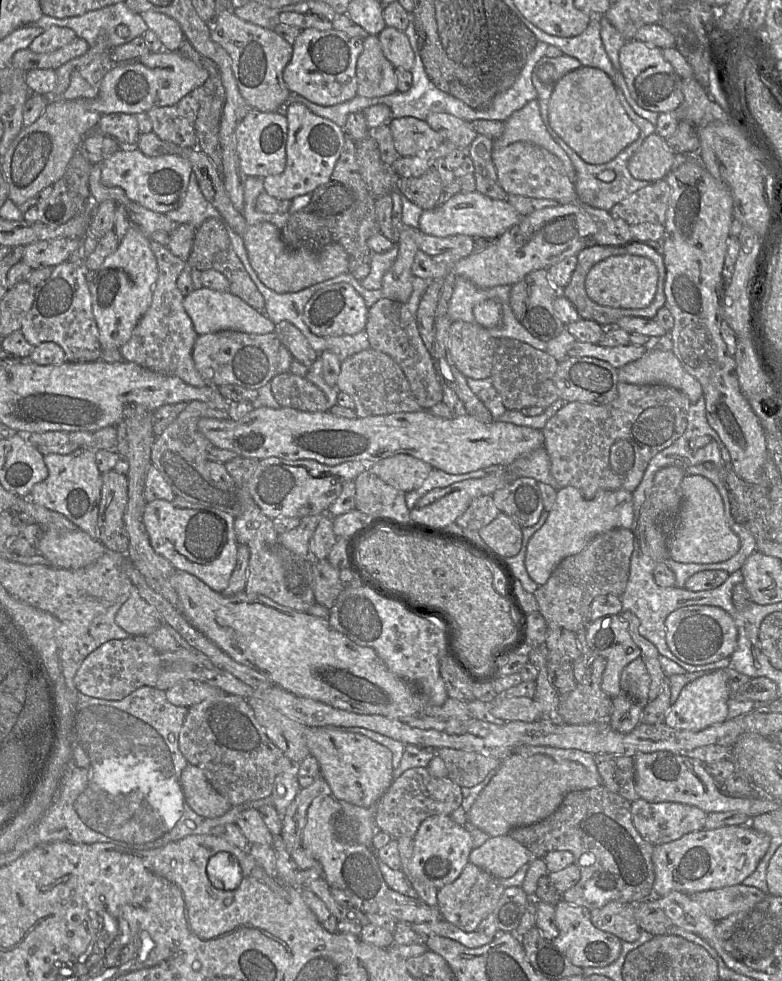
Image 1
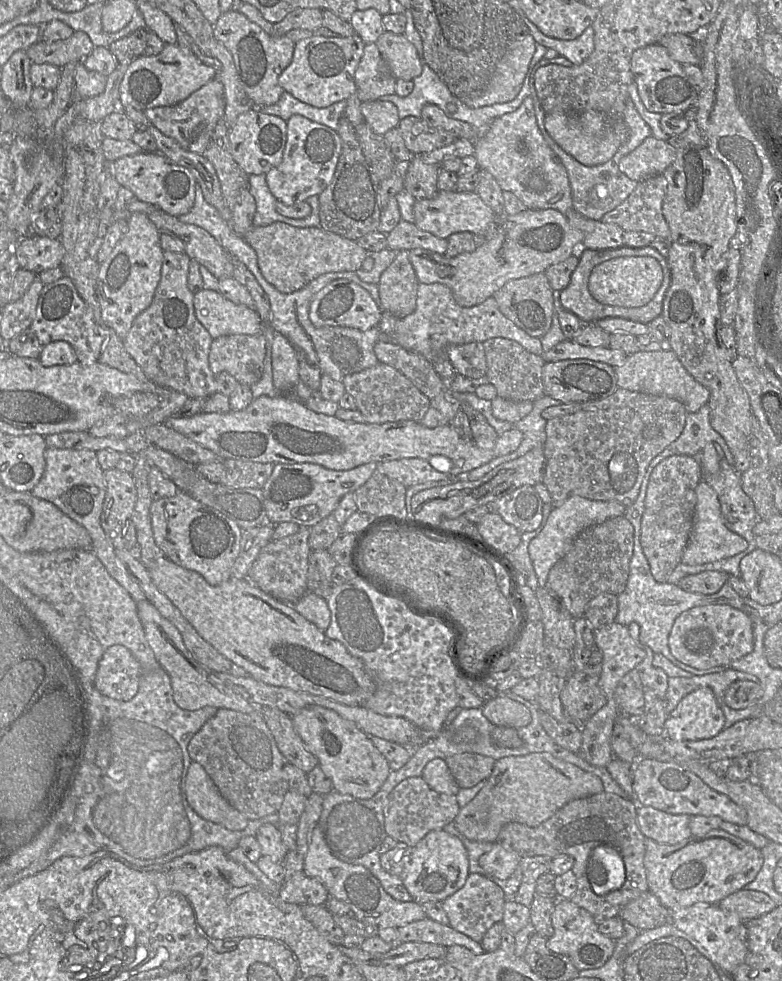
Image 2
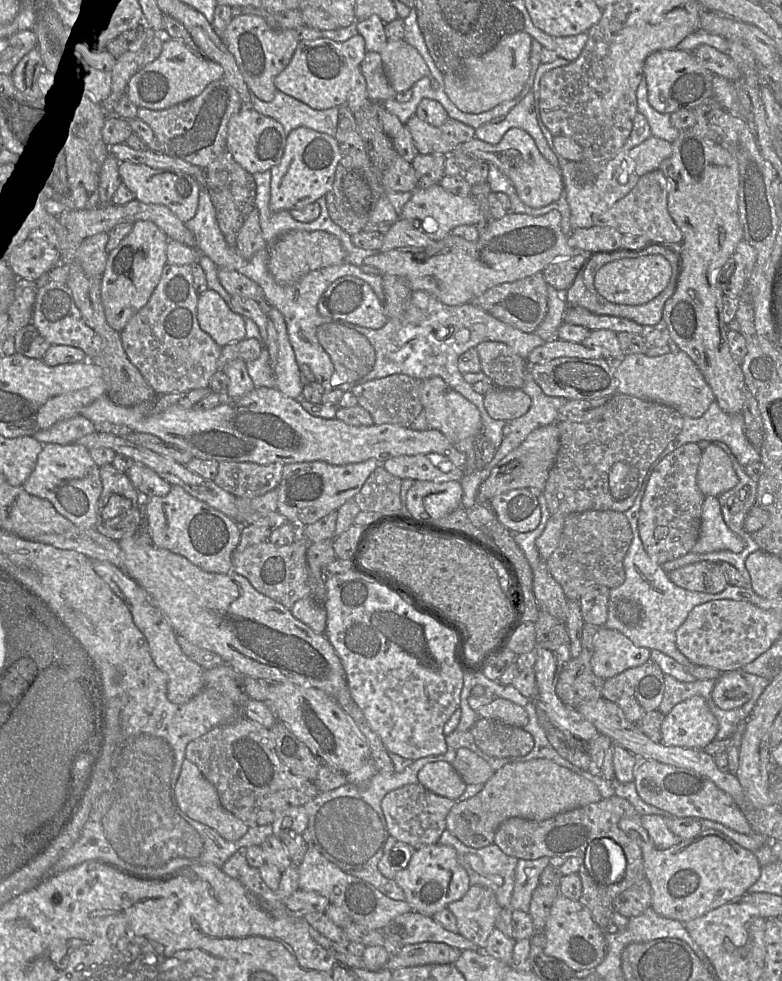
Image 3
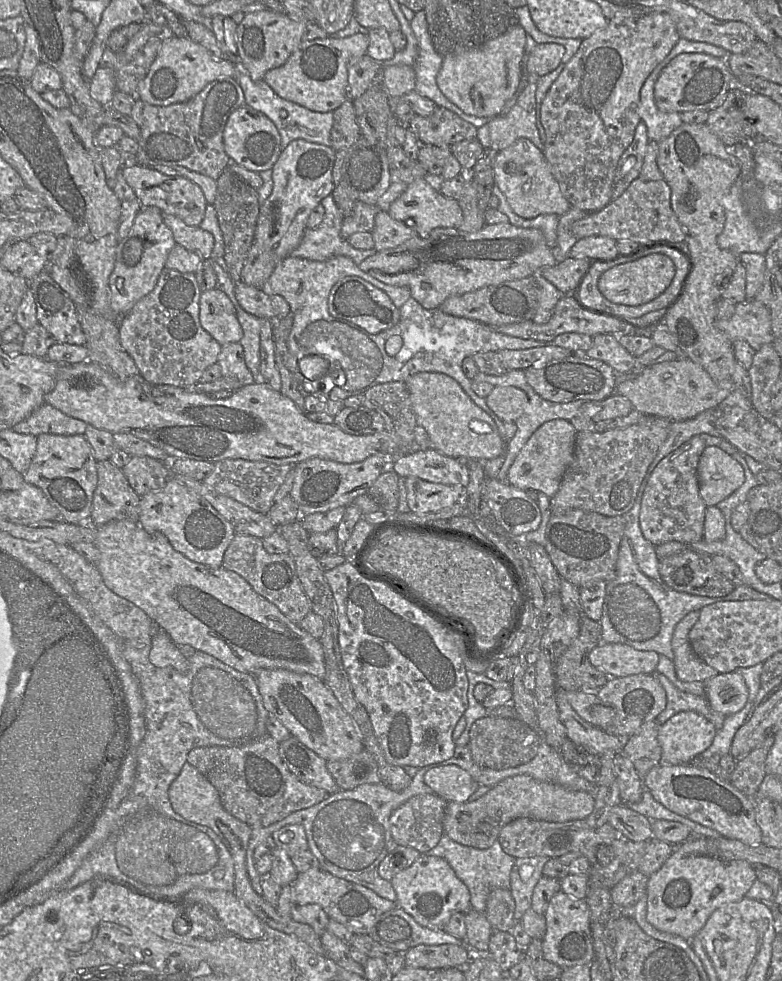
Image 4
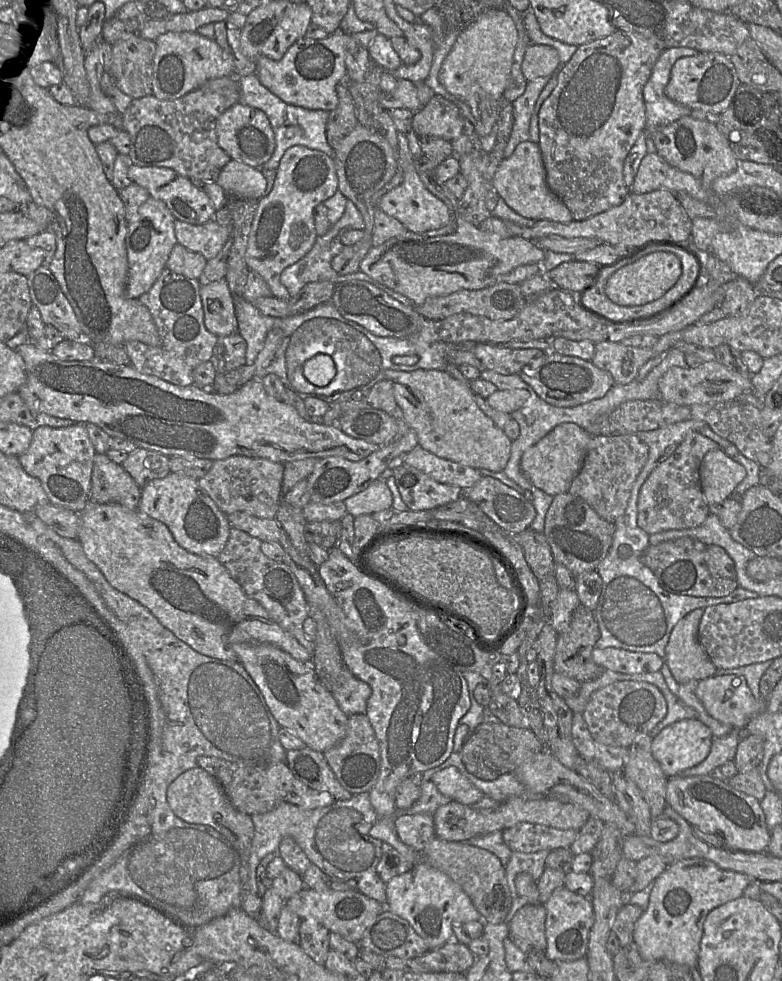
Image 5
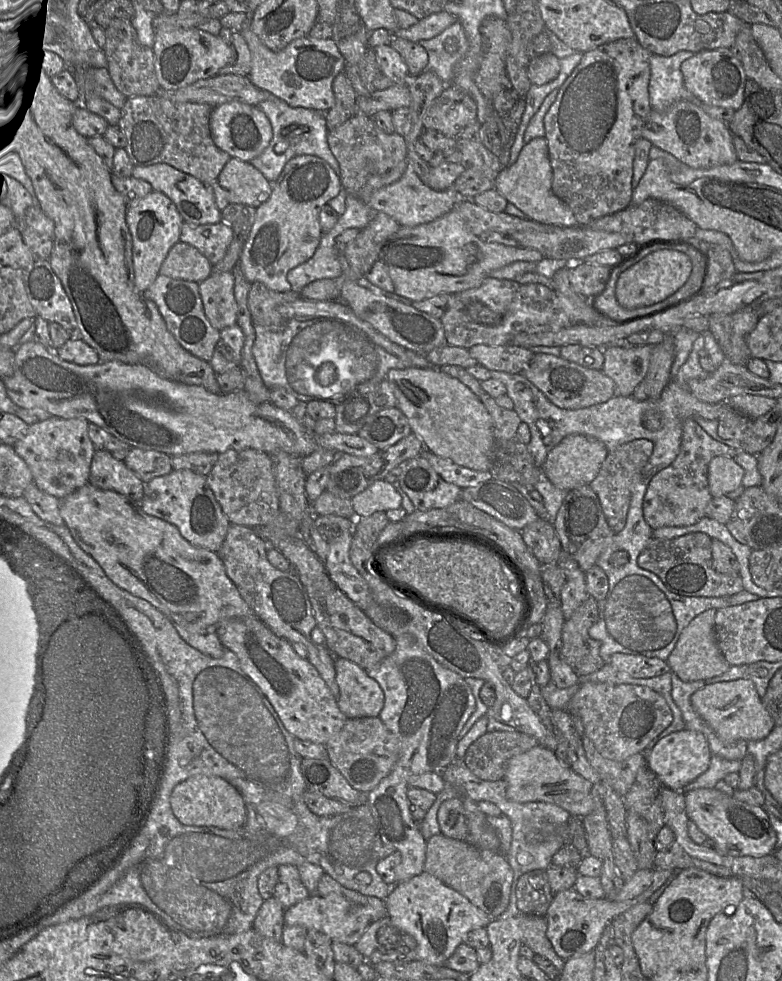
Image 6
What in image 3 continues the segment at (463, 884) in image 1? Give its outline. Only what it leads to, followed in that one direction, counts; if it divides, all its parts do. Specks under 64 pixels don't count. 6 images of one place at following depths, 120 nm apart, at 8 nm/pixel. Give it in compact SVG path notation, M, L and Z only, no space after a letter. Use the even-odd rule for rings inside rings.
M472 885L461 899L449 903L447 908L456 917L457 932L484 949L502 909L494 892Z

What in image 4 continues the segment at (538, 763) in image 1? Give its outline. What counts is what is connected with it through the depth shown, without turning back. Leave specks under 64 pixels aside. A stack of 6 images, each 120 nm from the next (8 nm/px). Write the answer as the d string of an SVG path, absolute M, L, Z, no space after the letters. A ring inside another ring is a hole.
M516 775L491 787L475 801L447 802L442 824L444 833L453 841L477 849L487 849L497 840L501 829L517 818L547 822L585 820L594 806L594 797L586 791L570 790L528 775Z

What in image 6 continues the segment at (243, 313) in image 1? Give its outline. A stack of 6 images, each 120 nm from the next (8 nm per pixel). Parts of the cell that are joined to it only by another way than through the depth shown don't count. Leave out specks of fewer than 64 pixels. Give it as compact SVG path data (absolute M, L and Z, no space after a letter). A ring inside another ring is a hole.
M232 271L212 272L199 284L204 313L211 325L221 331L237 321Z

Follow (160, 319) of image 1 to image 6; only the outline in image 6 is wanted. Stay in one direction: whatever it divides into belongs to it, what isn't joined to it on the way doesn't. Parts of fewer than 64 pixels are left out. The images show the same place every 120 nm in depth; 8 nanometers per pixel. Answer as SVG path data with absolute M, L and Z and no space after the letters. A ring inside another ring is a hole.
M158 275L143 295L155 302L168 331L192 355L209 362L219 340L220 331L214 328L204 313L197 282Z

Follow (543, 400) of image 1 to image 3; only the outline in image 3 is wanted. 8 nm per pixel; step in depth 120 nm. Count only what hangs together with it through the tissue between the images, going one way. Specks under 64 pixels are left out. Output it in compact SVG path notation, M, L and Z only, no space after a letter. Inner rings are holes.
M487 341L475 347L477 349L481 371L488 376L495 387L521 389L525 383L529 364L502 342Z

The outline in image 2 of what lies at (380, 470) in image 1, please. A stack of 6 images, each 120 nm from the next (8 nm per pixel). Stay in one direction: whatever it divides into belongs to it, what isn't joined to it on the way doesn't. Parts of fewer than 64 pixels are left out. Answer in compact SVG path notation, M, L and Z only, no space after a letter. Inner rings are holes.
M402 458L377 463L377 471L397 480L405 487L453 478L448 472L439 472L422 458Z

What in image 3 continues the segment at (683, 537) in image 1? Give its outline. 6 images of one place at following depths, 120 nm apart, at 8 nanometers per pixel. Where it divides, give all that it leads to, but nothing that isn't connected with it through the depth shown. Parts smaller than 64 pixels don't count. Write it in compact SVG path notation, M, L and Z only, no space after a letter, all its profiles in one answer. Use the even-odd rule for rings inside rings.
M705 496L699 537L691 552L704 554L727 550L740 553L744 547L744 541L726 525L718 497Z

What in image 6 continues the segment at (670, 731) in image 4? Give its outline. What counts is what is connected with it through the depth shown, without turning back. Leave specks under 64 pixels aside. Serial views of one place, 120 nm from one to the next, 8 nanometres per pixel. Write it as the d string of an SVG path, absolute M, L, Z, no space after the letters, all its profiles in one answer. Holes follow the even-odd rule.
M684 729L661 738L648 754L647 766L666 788L680 791L708 769L711 756L706 737L700 732Z

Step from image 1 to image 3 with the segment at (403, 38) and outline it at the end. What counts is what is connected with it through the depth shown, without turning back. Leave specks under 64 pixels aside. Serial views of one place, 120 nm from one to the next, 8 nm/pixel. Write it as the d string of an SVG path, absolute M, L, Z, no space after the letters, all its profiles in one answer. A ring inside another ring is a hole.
M388 40L380 51L383 67L387 78L396 93L412 89L413 85L425 76L430 75L429 69L418 51L402 40Z

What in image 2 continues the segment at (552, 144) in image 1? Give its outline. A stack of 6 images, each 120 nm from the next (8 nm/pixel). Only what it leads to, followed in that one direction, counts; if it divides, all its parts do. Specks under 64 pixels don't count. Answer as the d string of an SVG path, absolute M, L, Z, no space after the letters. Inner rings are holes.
M525 98L514 112L507 113L489 124L489 130L480 138L474 140L474 156L478 168L488 171L495 178L503 191L512 192L530 210L555 209L566 215L573 208L572 191L566 168L555 152L545 141L536 120L533 99ZM532 173L540 173L547 182L544 191L536 192L528 187L528 179Z

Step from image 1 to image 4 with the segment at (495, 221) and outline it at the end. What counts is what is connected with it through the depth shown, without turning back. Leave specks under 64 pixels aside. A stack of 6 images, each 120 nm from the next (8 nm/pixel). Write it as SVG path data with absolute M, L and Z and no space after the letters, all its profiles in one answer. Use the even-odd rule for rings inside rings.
M429 177L418 178L408 184L406 190L391 203L387 213L395 220L411 224L421 238L427 238L436 228L458 228L463 220L458 200L445 197Z

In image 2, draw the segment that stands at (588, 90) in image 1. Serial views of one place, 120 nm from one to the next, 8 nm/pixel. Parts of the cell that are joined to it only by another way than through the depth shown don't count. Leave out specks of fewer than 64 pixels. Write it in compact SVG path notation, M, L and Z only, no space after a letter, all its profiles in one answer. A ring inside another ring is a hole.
M583 111L576 114L547 113L545 128L564 151L586 166L600 165L610 160L629 136L629 129L623 119L610 122L598 111Z

